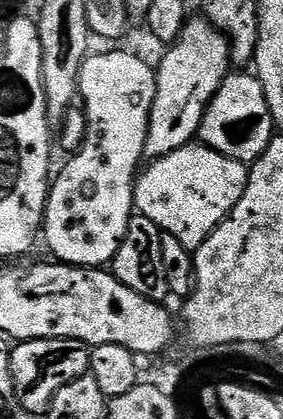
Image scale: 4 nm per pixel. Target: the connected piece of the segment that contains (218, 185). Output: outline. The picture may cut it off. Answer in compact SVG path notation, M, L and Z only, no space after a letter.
M199 142L187 144L185 148L174 150L161 160L151 161L147 166L149 168L145 167L136 181L135 211L150 218L150 222L154 222L154 226L158 226L163 235L178 238L180 245L189 250L200 248L202 242L210 238L212 231L232 213L234 206L238 206L248 181L249 165L226 158L218 154L218 150L210 150Z

